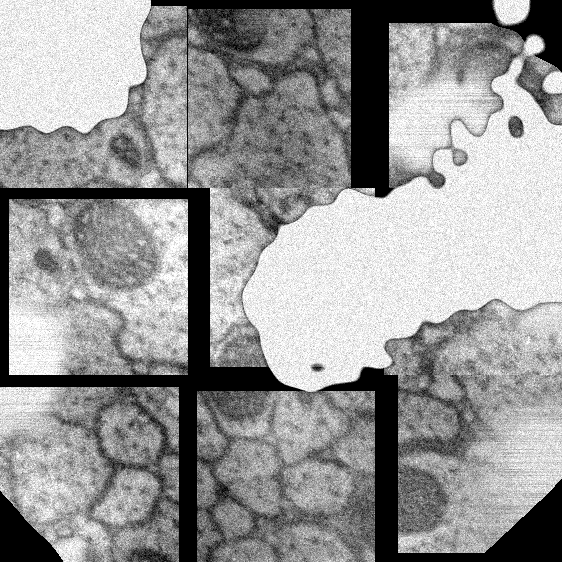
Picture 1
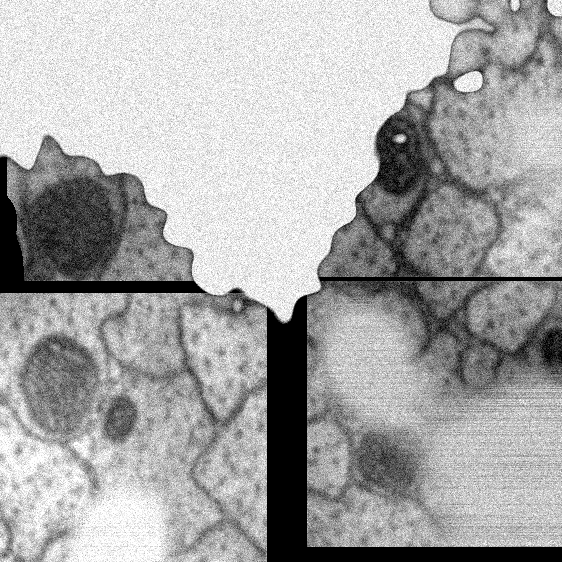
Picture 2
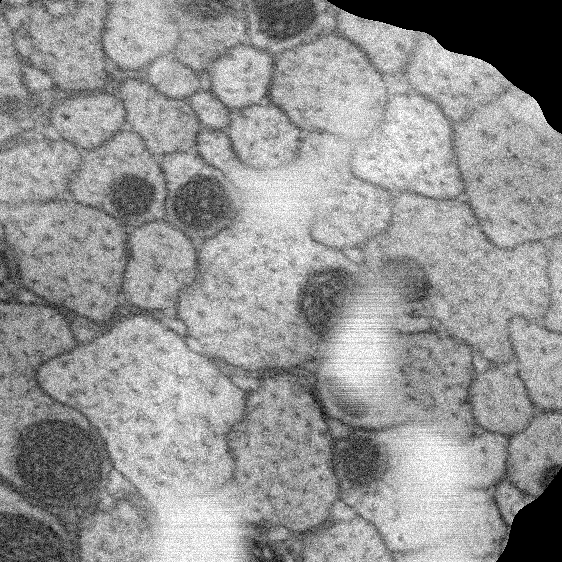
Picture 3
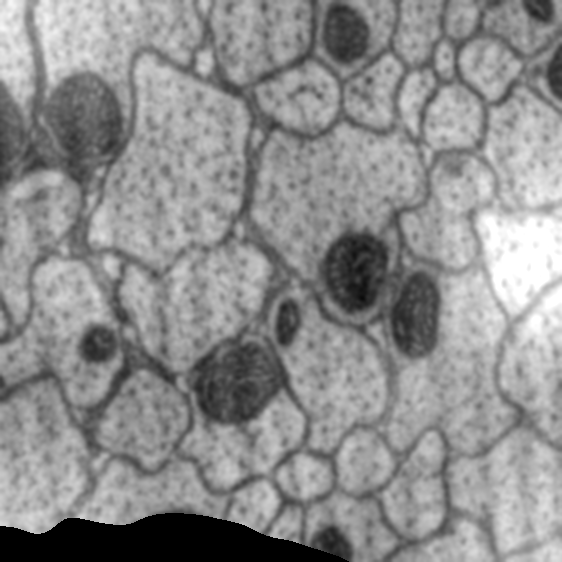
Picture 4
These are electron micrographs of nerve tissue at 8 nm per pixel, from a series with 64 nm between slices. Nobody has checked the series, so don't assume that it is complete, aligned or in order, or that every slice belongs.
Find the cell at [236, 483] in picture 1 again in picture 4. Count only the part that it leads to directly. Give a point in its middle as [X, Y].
[419, 12]

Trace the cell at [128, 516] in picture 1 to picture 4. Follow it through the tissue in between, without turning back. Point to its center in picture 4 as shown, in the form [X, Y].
[486, 64]

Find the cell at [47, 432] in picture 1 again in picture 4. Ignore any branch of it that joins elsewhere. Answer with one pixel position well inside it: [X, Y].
[535, 152]

